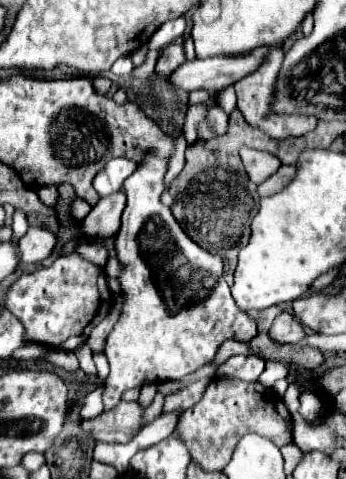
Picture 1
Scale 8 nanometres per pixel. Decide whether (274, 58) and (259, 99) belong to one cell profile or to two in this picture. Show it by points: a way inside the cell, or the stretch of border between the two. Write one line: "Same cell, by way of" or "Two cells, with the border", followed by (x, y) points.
Same cell, by way of (268, 79)

